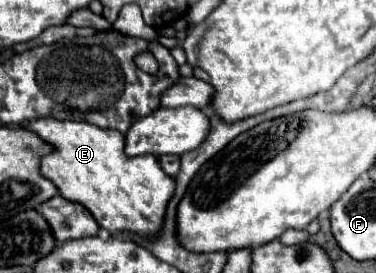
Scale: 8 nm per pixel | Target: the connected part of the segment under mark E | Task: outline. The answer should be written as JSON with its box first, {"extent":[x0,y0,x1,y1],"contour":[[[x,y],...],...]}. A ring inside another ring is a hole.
{"extent":[27,117,175,241],"contour":[[[45,117],[31,121],[27,129],[55,147],[55,153],[43,157],[41,173],[57,185],[59,195],[67,201],[85,205],[99,227],[107,229],[111,235],[131,231],[147,241],[157,237],[163,227],[167,203],[175,193],[175,179],[159,167],[157,155],[149,153],[143,157],[127,157],[123,153],[123,133],[99,129],[83,121]]]}

